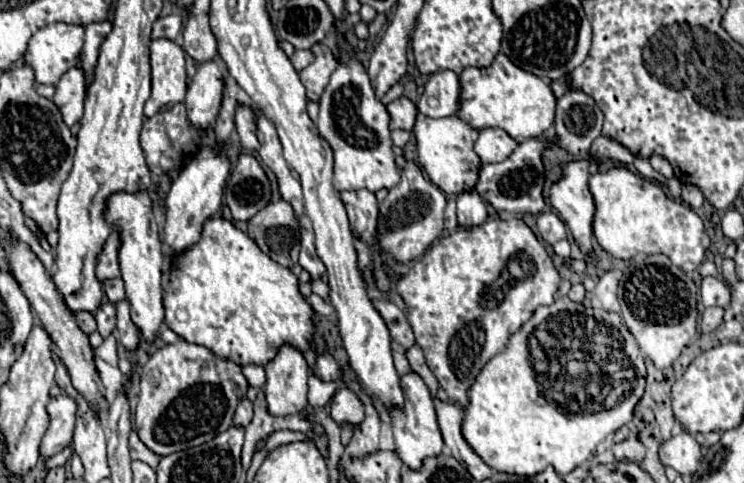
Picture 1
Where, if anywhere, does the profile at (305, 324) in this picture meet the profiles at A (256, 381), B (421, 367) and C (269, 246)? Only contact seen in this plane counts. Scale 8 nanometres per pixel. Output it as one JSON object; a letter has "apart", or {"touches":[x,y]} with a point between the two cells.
{"A":{"touches":[254,364]},"B":"apart","C":{"touches":[266,253]}}

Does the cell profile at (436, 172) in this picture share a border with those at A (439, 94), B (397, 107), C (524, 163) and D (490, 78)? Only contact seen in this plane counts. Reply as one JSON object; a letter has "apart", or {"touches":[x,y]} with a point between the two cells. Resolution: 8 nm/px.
{"A":{"touches":[436,117]},"B":{"touches":[414,122]},"C":{"touches":[478,177]},"D":{"touches":[466,123]}}

